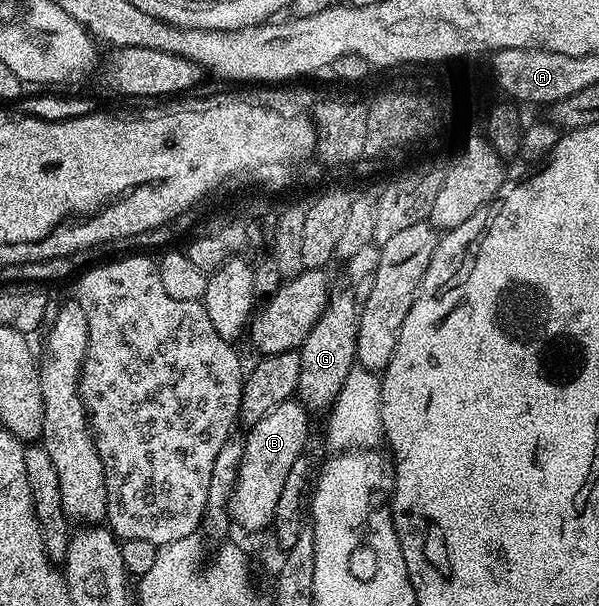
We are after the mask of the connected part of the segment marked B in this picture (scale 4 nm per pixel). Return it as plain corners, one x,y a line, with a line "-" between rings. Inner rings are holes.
289,401
278,405
266,417
247,428
244,439
242,461
238,465
238,477
228,502
228,513
233,524
244,531
260,531
271,528
274,509
278,509
278,497
286,486
286,477
294,461
305,454
304,446
308,443
309,412
303,403

